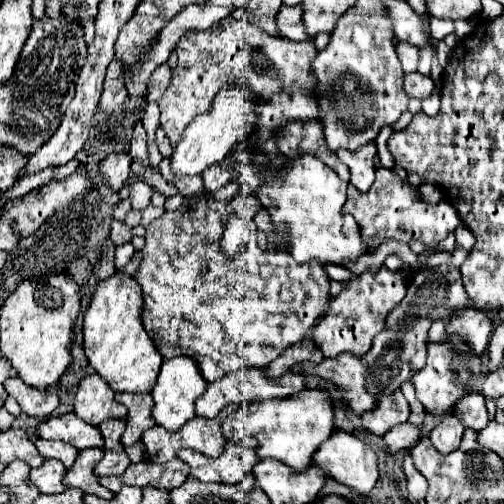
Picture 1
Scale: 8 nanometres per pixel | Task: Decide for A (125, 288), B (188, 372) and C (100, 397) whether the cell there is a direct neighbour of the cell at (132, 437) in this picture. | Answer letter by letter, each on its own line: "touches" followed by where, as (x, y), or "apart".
A: touches (131, 392)
B: touches (152, 408)
C: touches (122, 404)

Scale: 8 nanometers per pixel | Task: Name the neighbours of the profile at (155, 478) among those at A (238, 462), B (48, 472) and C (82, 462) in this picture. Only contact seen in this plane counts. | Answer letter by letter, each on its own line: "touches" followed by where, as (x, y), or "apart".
A: touches (186, 464)
B: apart
C: touches (104, 486)

